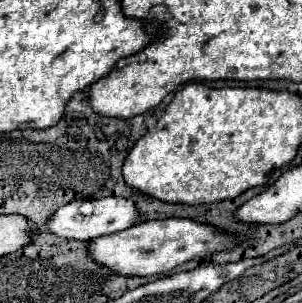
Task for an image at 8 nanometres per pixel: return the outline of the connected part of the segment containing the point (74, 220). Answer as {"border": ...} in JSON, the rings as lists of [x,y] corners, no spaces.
{"border":[[[99,198],[99,200],[73,200],[69,204],[63,204],[61,208],[57,208],[57,212],[45,222],[43,232],[55,234],[59,238],[73,238],[73,240],[93,240],[97,236],[103,234],[111,234],[111,232],[121,232],[133,224],[145,222],[145,218],[139,216],[135,202],[127,200],[127,198]]]}

